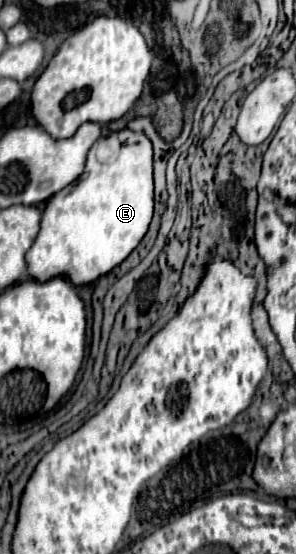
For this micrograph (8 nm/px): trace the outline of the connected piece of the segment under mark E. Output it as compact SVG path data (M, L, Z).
M128 128L112 132L106 138L94 142L88 152L86 168L80 178L60 192L56 192L42 214L42 228L26 254L28 274L36 280L50 280L56 276L68 276L74 286L84 286L120 266L130 252L144 238L154 208L154 182L152 182L152 144L144 132L132 132Z

